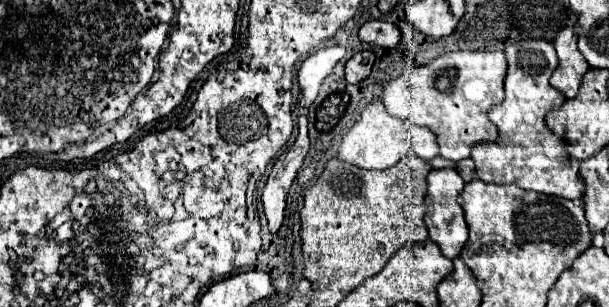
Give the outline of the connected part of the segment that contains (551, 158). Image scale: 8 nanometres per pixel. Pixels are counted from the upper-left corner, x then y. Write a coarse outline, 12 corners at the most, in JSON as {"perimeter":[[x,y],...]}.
{"perimeter":[[546,40],[504,50],[494,142],[470,158],[484,182],[580,200],[580,162],[544,122],[566,100]]}

